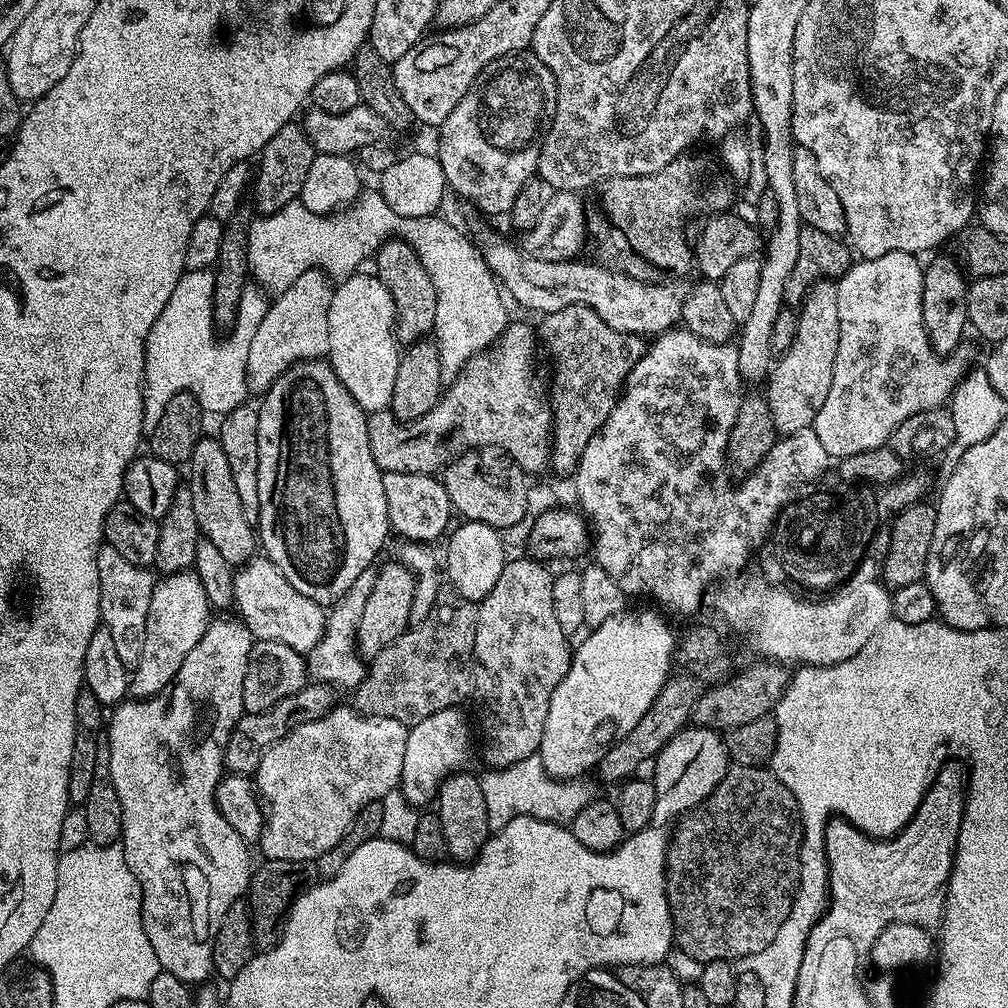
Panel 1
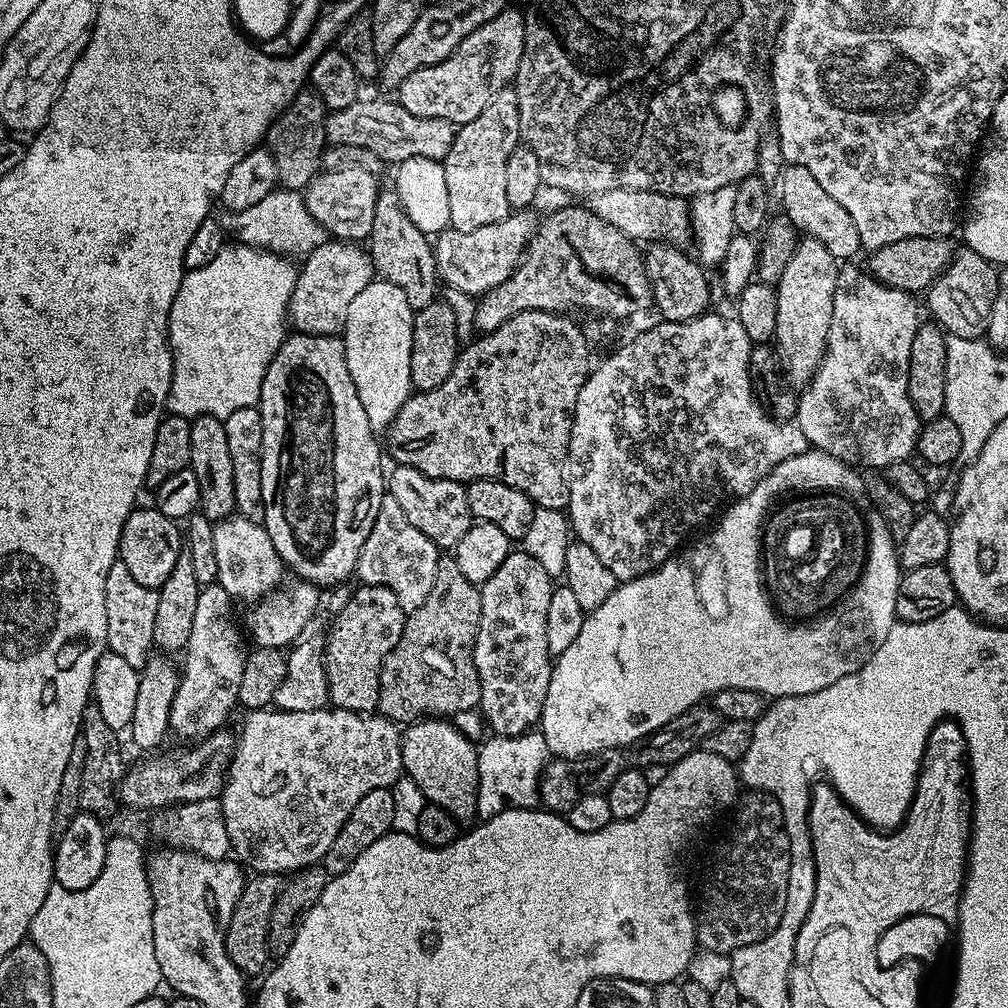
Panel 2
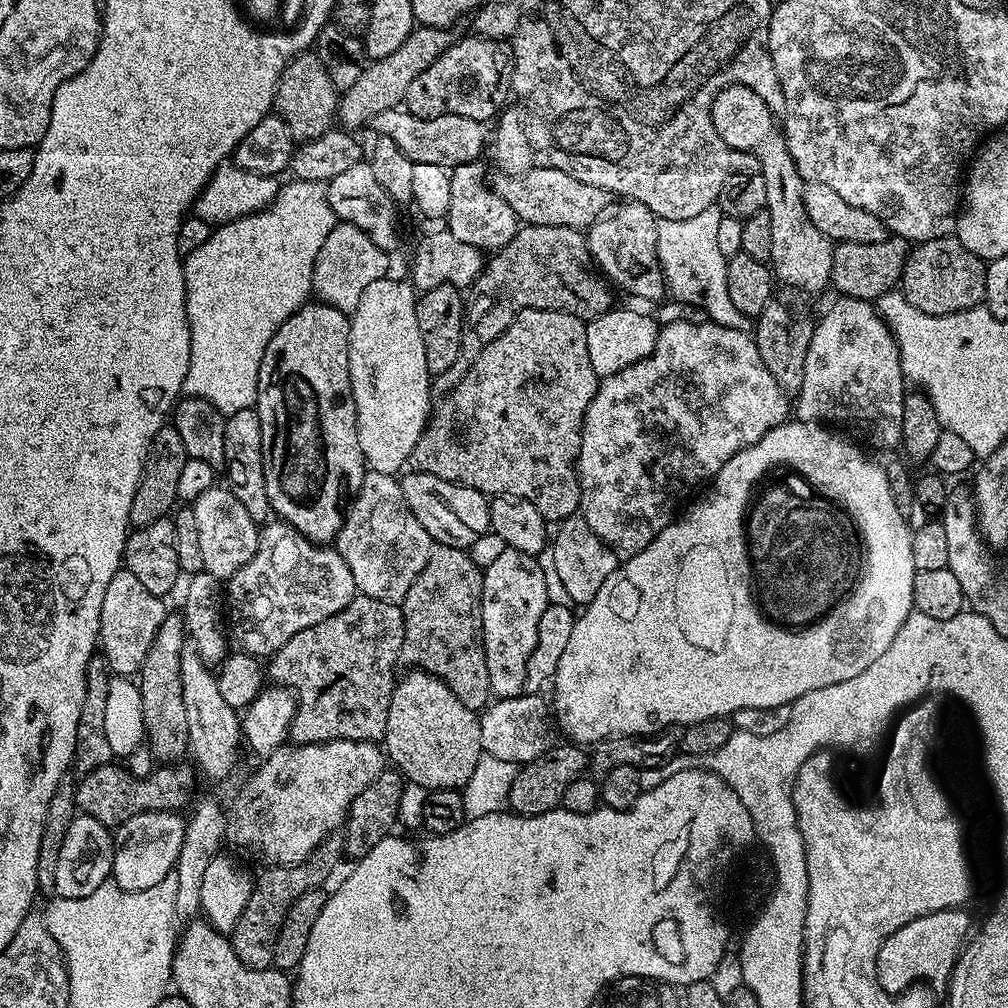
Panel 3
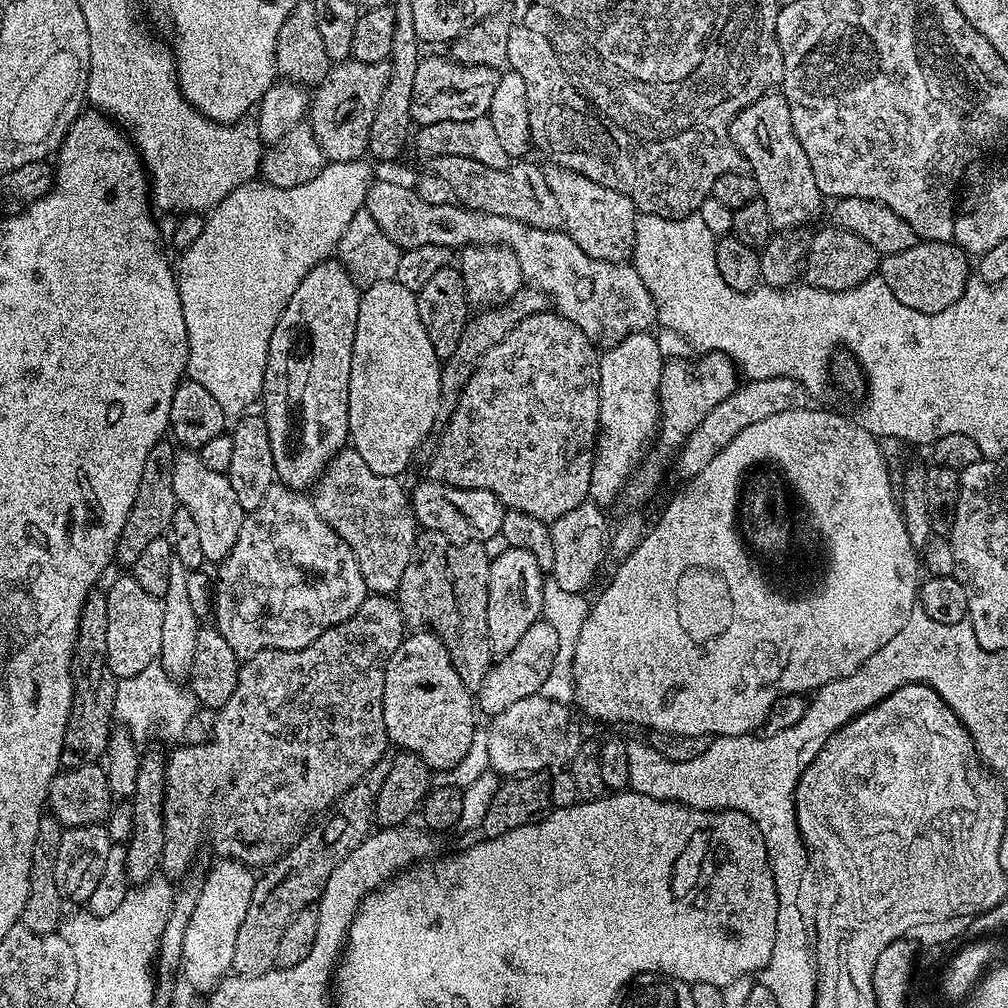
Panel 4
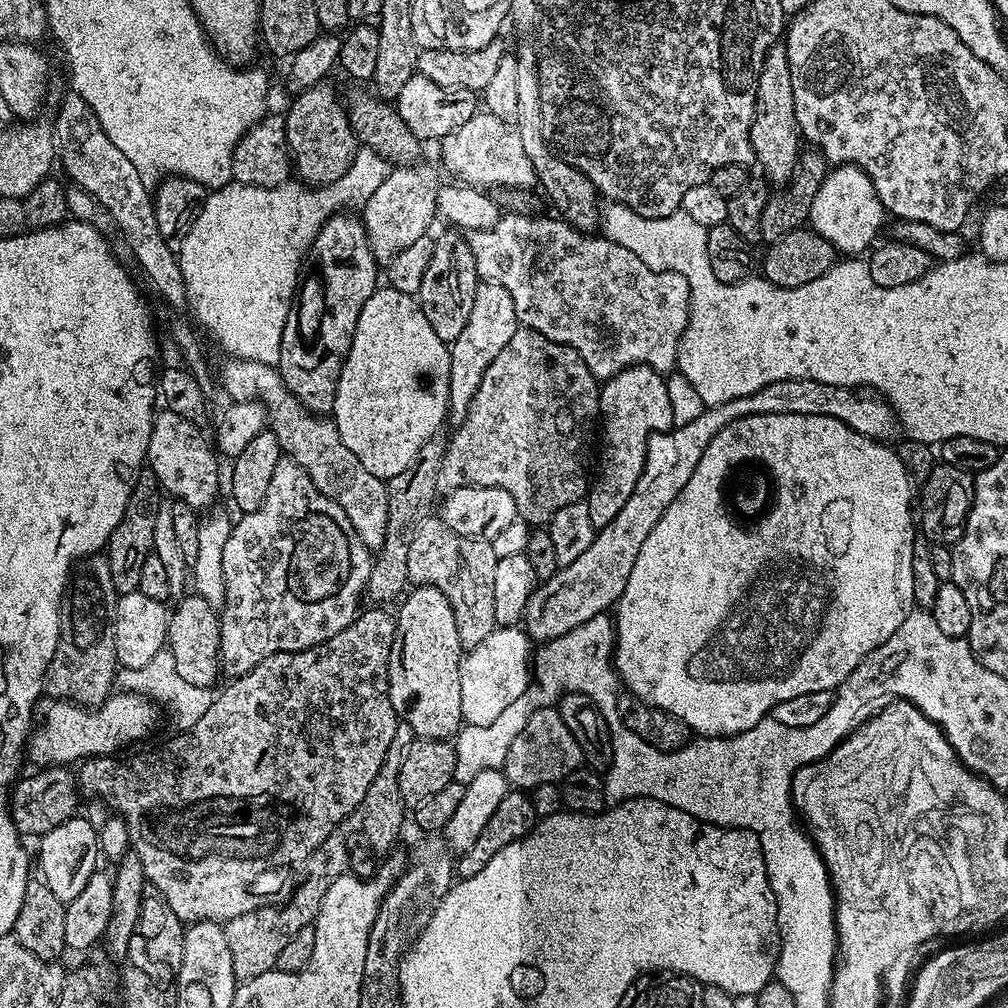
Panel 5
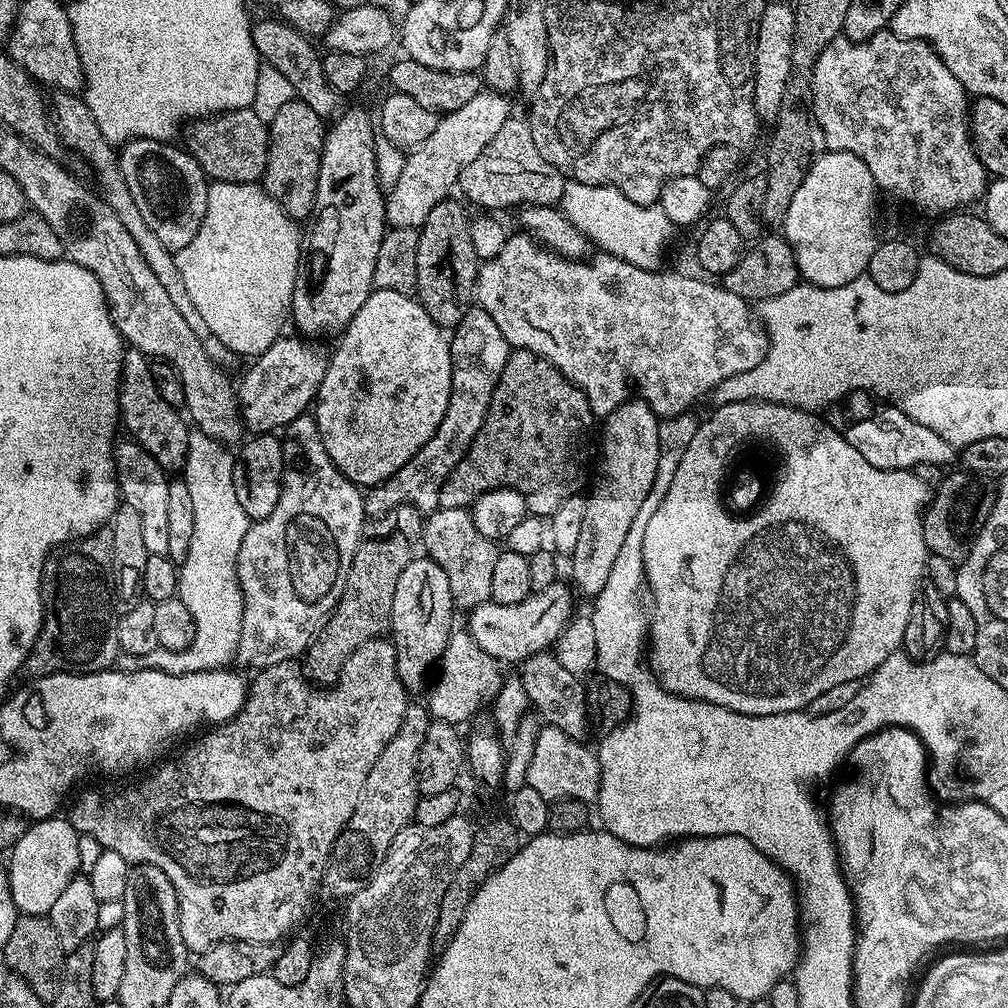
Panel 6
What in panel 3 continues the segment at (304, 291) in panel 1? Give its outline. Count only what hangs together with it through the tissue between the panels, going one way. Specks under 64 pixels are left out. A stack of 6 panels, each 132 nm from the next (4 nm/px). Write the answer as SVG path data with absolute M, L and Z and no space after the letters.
M337 223L336 227L326 234L326 242L322 242L322 250L318 250L318 258L314 262L313 293L331 308L342 310L346 314L356 311L358 302L362 302L362 293L366 286L385 279L389 275L389 253L383 252L364 231L353 224Z

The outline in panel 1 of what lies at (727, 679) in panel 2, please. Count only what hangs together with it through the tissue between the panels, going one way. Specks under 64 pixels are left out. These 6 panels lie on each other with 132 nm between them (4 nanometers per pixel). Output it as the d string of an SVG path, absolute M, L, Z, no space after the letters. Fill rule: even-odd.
M755 578L741 590L737 596L732 596L728 600L728 605L725 606L724 612L728 615L728 620L734 627L740 630L747 630L748 640L761 652L761 657L767 658L772 662L779 662L785 666L811 666L814 668L825 668L827 664L837 664L846 658L850 658L854 654L858 654L858 650L862 650L862 646L866 646L866 642L874 634L874 630L878 630L878 626L882 626L892 616L892 598L889 589L885 587L880 580L870 582L845 582L835 589L825 600L799 600L796 596L791 596L784 586L775 586L771 583L765 583L760 578ZM625 610L619 616L595 625L594 630L589 632L592 633L580 645L578 643L575 645L570 670L566 674L566 678L562 678L562 682L558 682L558 686L554 690L554 698L550 698L550 714L546 714L546 730L542 734L538 755L546 774L552 776L555 780L574 780L583 777L582 774L587 768L595 769L599 765L600 759L608 753L609 748L613 747L614 742L623 740L626 734L630 734L630 730L634 730L634 726L638 726L638 722L642 722L644 715L652 709L652 704L658 698L662 686L669 683L668 671L672 668L672 656L674 660L678 652L678 638L676 640L671 626L656 612L631 612L631 610Z

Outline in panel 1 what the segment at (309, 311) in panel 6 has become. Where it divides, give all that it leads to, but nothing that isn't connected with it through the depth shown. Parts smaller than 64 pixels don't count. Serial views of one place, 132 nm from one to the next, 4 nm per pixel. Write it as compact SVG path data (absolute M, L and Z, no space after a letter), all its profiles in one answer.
M327 359L303 360L287 368L277 380L263 393L261 404L258 404L258 506L260 507L260 523L258 525L258 544L263 555L272 561L278 570L298 590L298 594L306 594L314 602L332 606L340 600L358 574L371 569L377 563L376 555L384 548L384 543L390 537L388 515L386 514L386 494L382 494L382 478L378 462L374 462L374 454L370 454L370 434L368 433L368 418L364 409L354 402L354 398L342 386L338 374L334 374Z

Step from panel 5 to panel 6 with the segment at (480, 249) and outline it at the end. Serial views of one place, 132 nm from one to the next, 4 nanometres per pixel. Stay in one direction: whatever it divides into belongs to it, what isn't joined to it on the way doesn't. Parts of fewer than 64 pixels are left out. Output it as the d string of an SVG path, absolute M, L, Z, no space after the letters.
M527 234L509 235L508 241L498 250L494 258L483 261L476 273L476 295L475 299L494 318L498 330L502 330L502 338L506 338L509 349L515 350L525 348L542 358L546 358L557 370L562 373L571 384L577 384L586 394L590 402L590 410L593 417L603 418L611 414L618 406L622 406L628 400L637 396L644 400L654 410L657 418L685 415L695 406L696 400L704 395L715 393L719 384L726 382L726 378L734 378L738 374L746 374L746 370L754 370L758 362L762 362L768 353L768 333L764 331L764 325L759 323L754 315L753 305L747 300L732 294L719 283L699 275L688 277L680 272L662 272L664 270L653 270L650 268L639 268L630 262L626 262L617 256L607 254L596 254L591 257L592 264L587 259L567 260L549 248L539 244L536 239Z

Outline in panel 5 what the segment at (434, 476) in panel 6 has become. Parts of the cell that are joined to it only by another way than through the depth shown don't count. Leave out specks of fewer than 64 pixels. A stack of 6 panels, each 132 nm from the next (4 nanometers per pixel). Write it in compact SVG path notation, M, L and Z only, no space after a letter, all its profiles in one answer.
M477 283L474 294L474 307L470 309L470 319L462 329L462 334L450 345L450 394L448 395L449 425L455 426L466 418L466 410L478 394L478 386L482 386L482 374L486 374L486 366L494 362L495 356L514 338L518 327L514 298L506 291L506 286Z

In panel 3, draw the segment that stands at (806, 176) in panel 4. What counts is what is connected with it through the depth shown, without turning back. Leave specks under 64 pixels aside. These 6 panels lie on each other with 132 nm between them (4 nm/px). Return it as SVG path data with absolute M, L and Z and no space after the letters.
M731 84L726 86L714 98L714 106L712 107L712 121L714 122L714 130L718 130L718 138L722 138L722 142L726 142L732 148L737 148L743 152L754 154L760 162L759 175L764 177L766 182L766 211L770 214L770 254L772 255L771 263L774 265L774 276L777 281L780 280L784 284L789 284L792 288L797 288L800 292L820 292L824 287L828 288L831 281L831 262L833 252L833 241L826 238L826 234L822 234L822 230L818 230L818 226L814 226L814 222L810 222L810 214L806 214L806 206L804 205L804 186L805 181L798 174L798 166L794 166L794 158L790 158L790 150L784 141L784 133L781 125L778 123L777 113L772 111L770 106L766 106L766 102L758 94L754 94L754 90L750 90L741 84Z

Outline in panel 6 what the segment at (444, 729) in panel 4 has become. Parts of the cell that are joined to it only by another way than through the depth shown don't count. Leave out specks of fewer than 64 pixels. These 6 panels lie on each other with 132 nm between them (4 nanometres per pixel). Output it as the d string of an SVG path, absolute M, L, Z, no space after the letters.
M426 554L417 555L398 578L390 629L390 639L396 647L396 673L405 688L422 687L424 675L439 665L440 655L446 650L446 642L454 631L452 612L454 605L446 570Z

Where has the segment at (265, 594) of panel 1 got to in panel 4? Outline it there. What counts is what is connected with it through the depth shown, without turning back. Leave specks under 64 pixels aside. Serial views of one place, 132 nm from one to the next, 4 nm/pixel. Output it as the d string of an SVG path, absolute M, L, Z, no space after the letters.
M180 450L174 458L174 494L179 507L190 510L194 523L198 525L198 535L205 561L219 562L227 558L238 542L245 512L238 506L234 486L230 486L227 475L209 470L202 463L199 451Z

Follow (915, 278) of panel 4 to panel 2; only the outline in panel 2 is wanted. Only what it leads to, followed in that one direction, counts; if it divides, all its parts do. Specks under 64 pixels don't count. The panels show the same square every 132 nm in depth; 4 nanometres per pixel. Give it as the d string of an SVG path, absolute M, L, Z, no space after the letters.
M963 247L955 253L945 270L926 291L931 319L944 329L948 336L979 340L987 333L990 306L998 294L998 268L986 258Z

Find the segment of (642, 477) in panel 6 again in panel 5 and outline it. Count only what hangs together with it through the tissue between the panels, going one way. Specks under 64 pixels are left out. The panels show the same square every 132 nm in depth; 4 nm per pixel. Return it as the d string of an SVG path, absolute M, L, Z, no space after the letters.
M632 364L603 381L599 419L602 428L604 424L604 453L600 456L600 473L597 476L595 473L586 497L590 522L594 522L597 530L614 522L618 510L622 510L630 494L634 494L634 486L638 486L638 478L642 478L649 438L654 432L667 432L673 427L667 385L661 373L645 364Z

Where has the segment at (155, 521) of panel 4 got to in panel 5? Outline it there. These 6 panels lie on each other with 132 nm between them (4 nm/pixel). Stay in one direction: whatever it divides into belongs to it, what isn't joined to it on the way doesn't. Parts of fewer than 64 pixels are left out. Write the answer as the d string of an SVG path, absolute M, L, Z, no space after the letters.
M145 466L140 469L136 483L132 486L132 493L128 499L126 510L122 514L122 522L114 526L114 534L110 534L106 545L106 555L110 562L110 578L114 578L117 593L134 592L139 589L142 578L142 562L153 555L154 546L154 518L162 503L162 492L153 476L151 468Z

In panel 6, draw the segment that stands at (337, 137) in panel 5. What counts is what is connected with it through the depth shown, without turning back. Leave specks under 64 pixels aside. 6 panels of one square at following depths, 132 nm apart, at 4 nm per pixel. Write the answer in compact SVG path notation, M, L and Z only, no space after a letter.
M292 99L282 106L268 124L268 165L262 184L268 195L274 197L297 222L307 221L316 205L318 170L322 162L325 131L325 117L314 114L306 102L298 99Z

